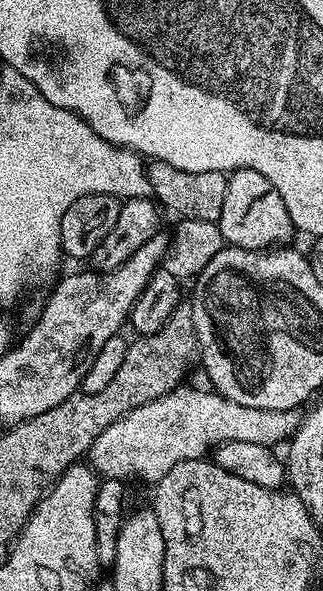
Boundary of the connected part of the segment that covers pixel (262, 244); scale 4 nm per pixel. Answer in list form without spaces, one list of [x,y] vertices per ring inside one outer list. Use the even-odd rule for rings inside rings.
[[[237,168],[227,175],[224,206],[216,223],[222,231],[223,241],[236,248],[269,250],[289,245],[293,241],[290,239],[296,236],[288,206],[284,206],[284,198],[280,198],[280,190],[276,190],[264,174],[256,174],[256,170],[247,168]]]

